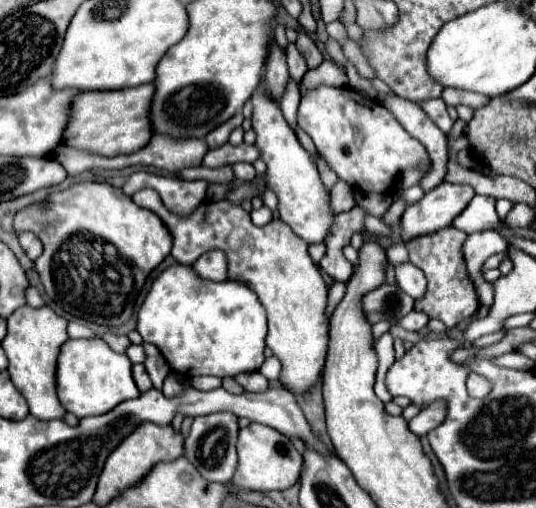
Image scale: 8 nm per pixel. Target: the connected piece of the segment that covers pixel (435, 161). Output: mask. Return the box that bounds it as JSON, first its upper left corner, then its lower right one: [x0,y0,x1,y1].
[376,93,448,193]

